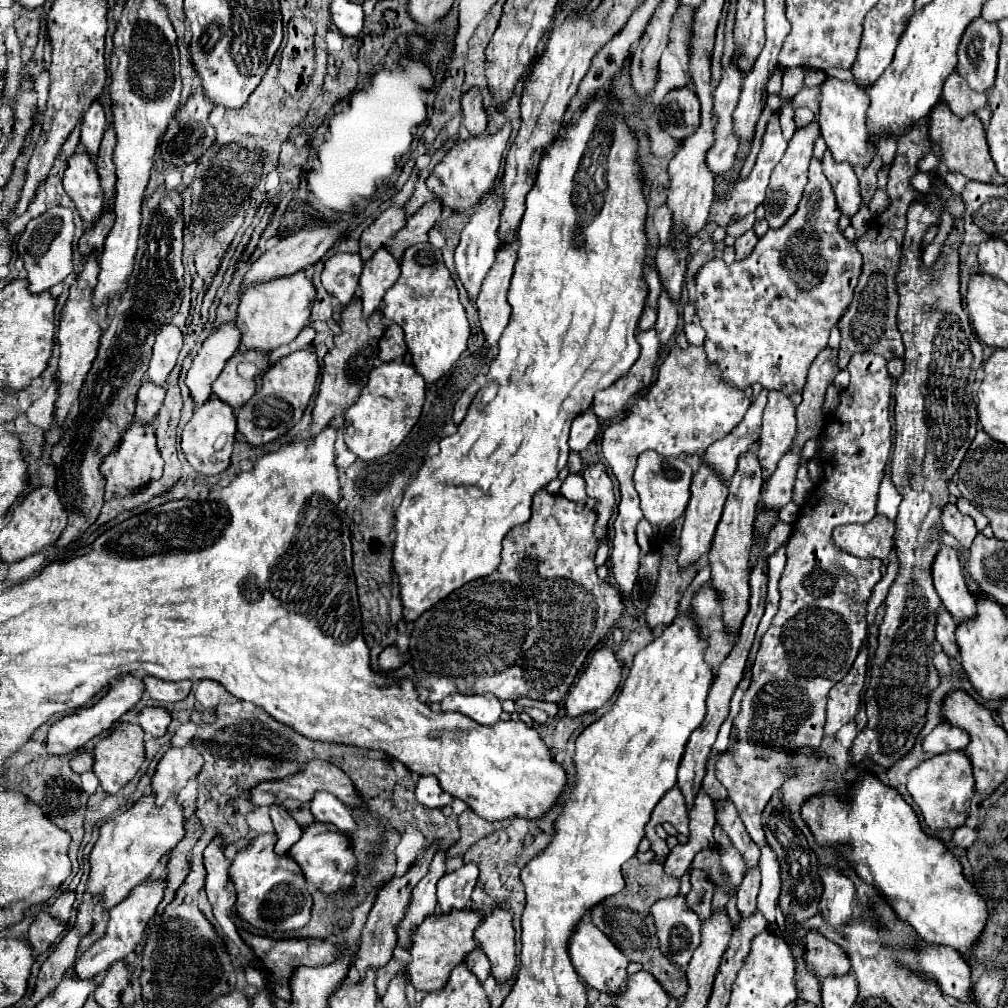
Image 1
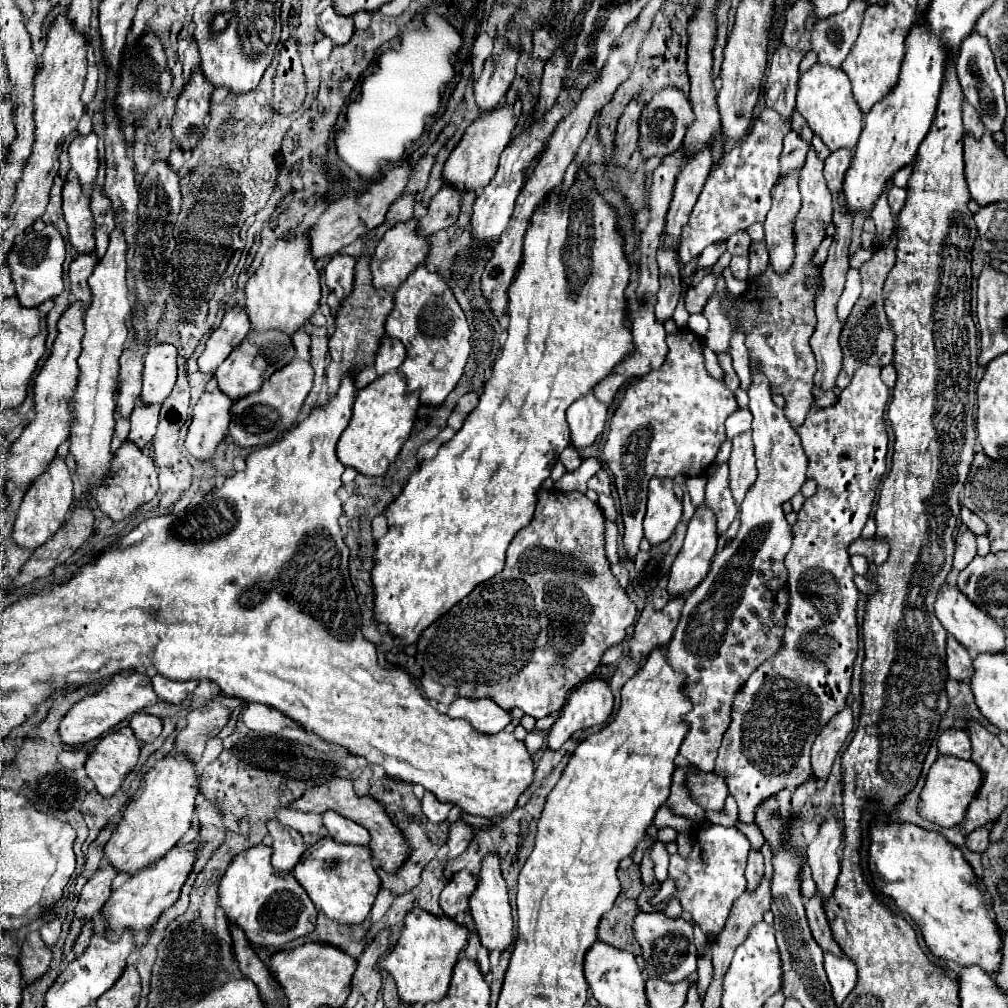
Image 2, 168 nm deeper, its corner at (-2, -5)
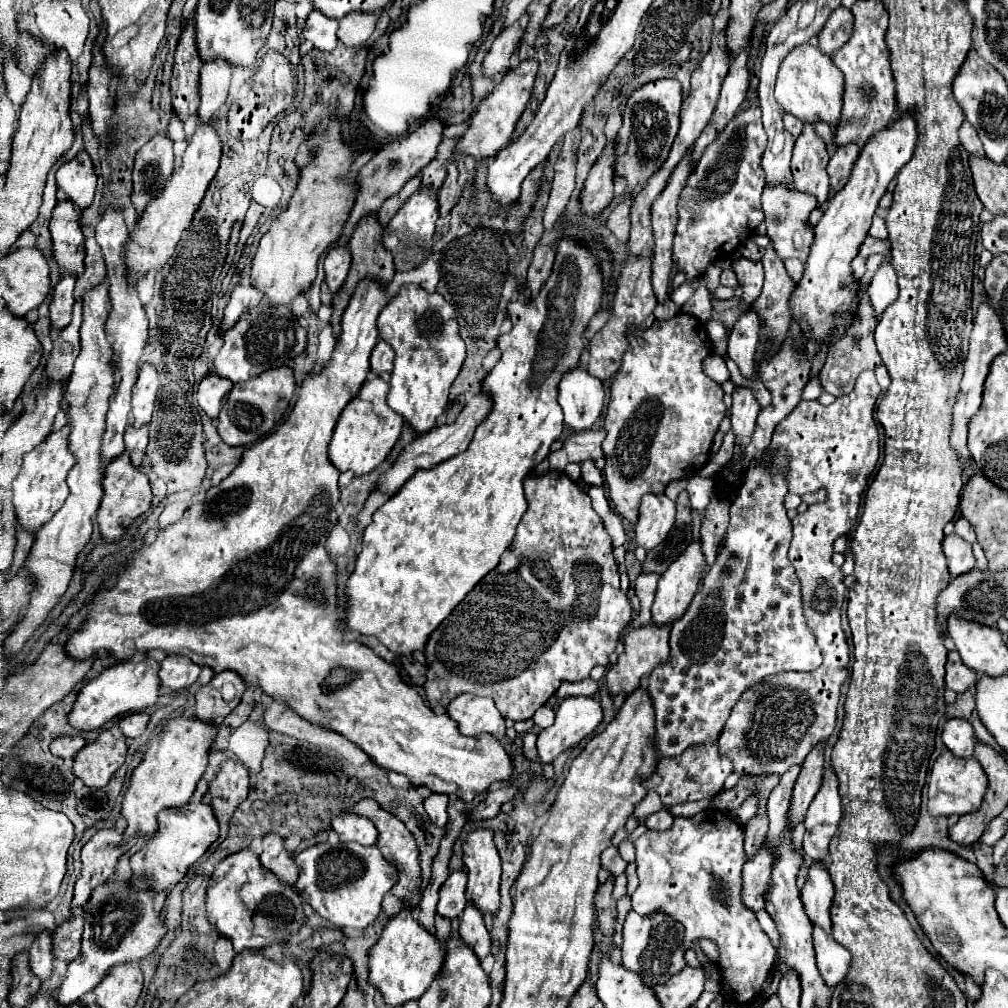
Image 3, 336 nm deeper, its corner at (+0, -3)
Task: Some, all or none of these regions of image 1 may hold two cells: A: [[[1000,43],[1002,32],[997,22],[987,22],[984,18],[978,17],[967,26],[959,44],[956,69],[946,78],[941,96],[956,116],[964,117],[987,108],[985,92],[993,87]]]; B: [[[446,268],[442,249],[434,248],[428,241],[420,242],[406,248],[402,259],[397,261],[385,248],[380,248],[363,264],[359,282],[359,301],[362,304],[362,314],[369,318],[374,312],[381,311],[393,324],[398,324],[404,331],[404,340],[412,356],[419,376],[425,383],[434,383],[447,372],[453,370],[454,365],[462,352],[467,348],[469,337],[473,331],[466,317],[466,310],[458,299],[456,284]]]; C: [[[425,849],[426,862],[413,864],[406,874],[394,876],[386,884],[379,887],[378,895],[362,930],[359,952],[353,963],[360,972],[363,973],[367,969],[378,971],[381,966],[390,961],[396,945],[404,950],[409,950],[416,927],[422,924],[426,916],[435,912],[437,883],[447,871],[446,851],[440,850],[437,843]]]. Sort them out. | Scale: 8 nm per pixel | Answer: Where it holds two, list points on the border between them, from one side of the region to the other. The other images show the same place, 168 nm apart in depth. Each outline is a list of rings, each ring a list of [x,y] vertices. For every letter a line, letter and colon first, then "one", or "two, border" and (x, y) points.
A: two, border (954, 69), (975, 91), (984, 93)
B: two, border (399, 261), (400, 273), (395, 282), (382, 296), (381, 310)
C: two, border (440, 850), (432, 857), (426, 872), (410, 892), (401, 920), (395, 927), (397, 944)

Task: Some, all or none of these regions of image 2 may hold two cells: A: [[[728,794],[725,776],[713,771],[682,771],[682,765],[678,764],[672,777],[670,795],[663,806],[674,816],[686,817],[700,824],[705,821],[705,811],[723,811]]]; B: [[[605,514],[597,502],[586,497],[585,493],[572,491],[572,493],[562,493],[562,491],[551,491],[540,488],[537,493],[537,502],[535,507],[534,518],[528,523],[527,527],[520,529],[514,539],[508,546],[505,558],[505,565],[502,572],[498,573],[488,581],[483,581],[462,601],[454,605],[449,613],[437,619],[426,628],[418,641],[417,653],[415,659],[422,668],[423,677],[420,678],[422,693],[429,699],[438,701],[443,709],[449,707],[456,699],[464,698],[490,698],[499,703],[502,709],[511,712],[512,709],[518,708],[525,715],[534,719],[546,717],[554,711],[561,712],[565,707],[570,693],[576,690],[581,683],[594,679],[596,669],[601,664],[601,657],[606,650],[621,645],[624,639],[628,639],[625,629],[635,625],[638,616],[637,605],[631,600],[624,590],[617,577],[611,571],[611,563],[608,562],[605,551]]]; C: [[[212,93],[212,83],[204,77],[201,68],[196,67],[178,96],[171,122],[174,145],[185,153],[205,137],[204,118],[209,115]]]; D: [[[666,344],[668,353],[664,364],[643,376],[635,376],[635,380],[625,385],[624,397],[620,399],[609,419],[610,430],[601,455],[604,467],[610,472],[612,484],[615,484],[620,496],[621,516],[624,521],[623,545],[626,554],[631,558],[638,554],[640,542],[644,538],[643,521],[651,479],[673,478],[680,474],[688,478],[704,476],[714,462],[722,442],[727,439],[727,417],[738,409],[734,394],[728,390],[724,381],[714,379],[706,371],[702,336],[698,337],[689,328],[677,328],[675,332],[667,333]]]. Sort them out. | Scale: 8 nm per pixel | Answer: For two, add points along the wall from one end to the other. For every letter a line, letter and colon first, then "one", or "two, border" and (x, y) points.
A: two, border (687, 771), (683, 776), (687, 793), (704, 811)
B: one
C: one
D: one

